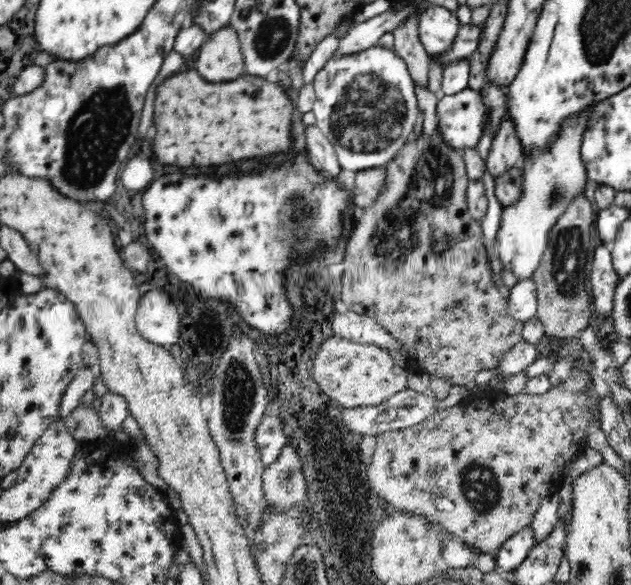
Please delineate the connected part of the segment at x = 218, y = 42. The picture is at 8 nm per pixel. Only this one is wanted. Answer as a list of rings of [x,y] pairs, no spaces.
[[[225,26],[207,36],[197,53],[194,69],[209,83],[234,81],[245,75],[244,57],[233,26]]]

